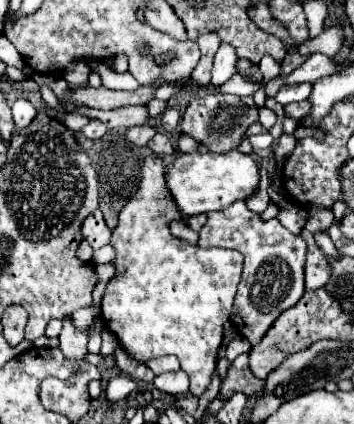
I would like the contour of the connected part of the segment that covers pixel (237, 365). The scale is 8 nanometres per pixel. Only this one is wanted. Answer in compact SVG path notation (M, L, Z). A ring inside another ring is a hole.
M242 353L232 361L228 375L222 381L220 393L226 399L236 391L242 391L244 395L254 395L254 393L262 393L262 389L264 389L264 381L254 377L254 373L250 371L250 353Z

